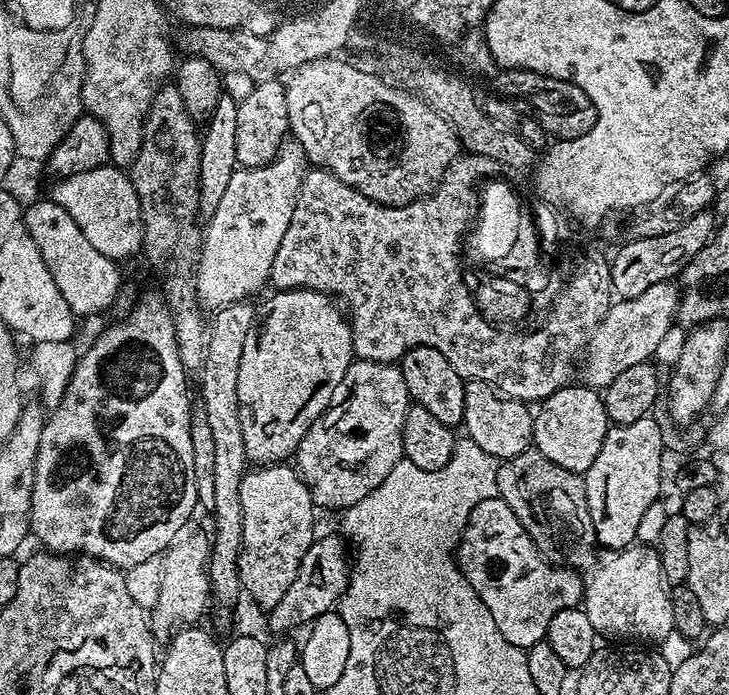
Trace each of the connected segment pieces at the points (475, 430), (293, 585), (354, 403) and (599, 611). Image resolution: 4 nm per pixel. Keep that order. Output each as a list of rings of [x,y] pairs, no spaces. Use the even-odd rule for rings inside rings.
[[[469,380],[464,385],[466,410],[464,411],[463,431],[467,439],[474,441],[486,454],[503,462],[533,447],[532,421],[534,412],[525,401],[512,400],[498,392],[491,384],[482,380]]]
[[[337,536],[313,539],[298,566],[298,574],[294,574],[294,582],[290,582],[290,590],[286,590],[282,602],[278,602],[278,606],[274,606],[267,613],[266,624],[271,631],[273,628],[274,631],[280,632],[276,634],[291,633],[288,632],[291,628],[296,628],[299,624],[311,625],[321,614],[331,612],[337,607],[340,597],[348,589],[350,575],[349,553],[348,556],[344,553],[345,541]]]
[[[363,358],[353,359],[346,370],[338,398],[306,430],[302,442],[294,453],[294,467],[310,490],[312,503],[317,509],[337,508],[343,510],[362,502],[394,470],[399,460],[404,459],[402,446],[402,422],[410,407],[408,387],[404,376],[395,363],[379,364]]]
[[[631,544],[620,551],[617,551],[608,562],[603,562],[590,574],[591,578],[587,579],[584,587],[584,599],[582,601],[582,607],[584,613],[590,620],[590,624],[594,626],[597,635],[601,637],[604,636],[614,636],[616,638],[630,638],[632,640],[662,640],[668,637],[670,634],[673,635],[675,628],[673,626],[674,622],[674,613],[671,611],[671,595],[667,590],[665,581],[662,579],[662,569],[660,567],[660,558],[659,553],[649,545],[641,544]]]

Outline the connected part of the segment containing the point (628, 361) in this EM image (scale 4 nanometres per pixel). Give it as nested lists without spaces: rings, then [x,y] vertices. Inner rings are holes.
[[[667,280],[658,282],[633,300],[617,299],[588,339],[582,352],[583,383],[589,388],[604,390],[622,370],[638,363],[649,363],[650,357],[668,336],[672,320],[678,316],[678,292]]]

